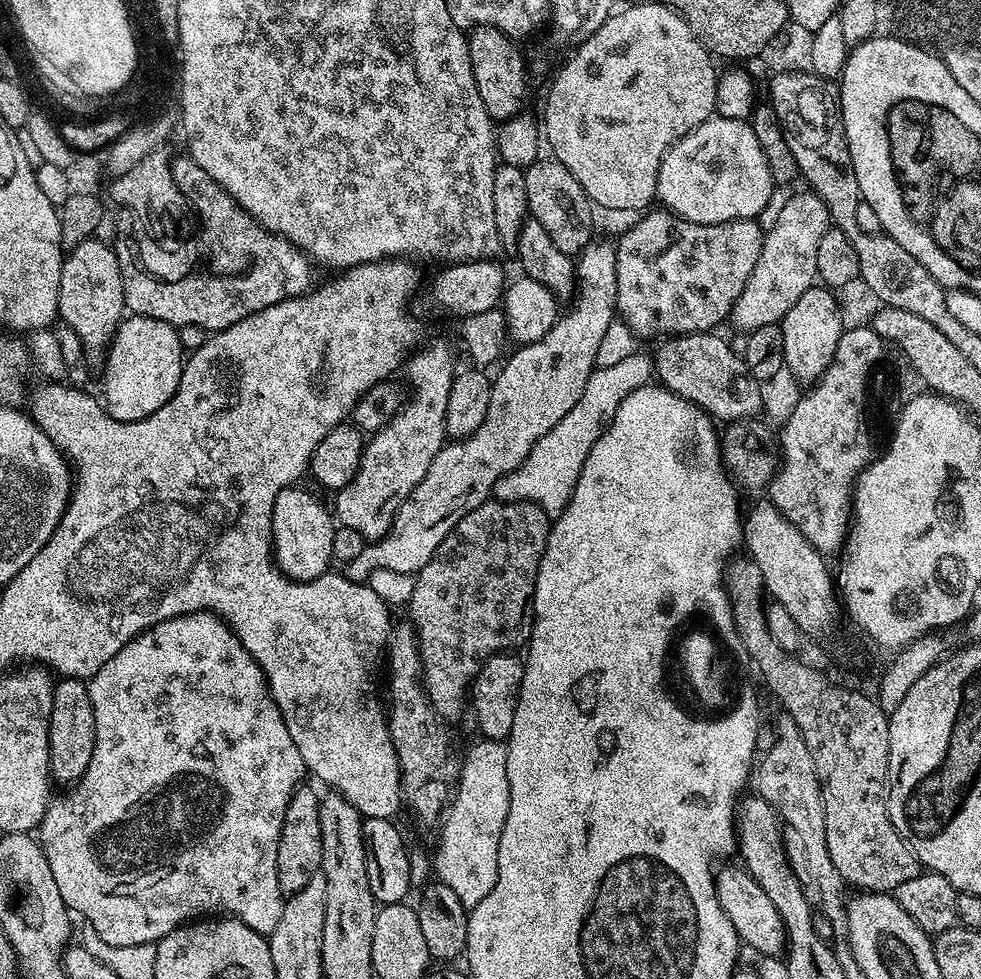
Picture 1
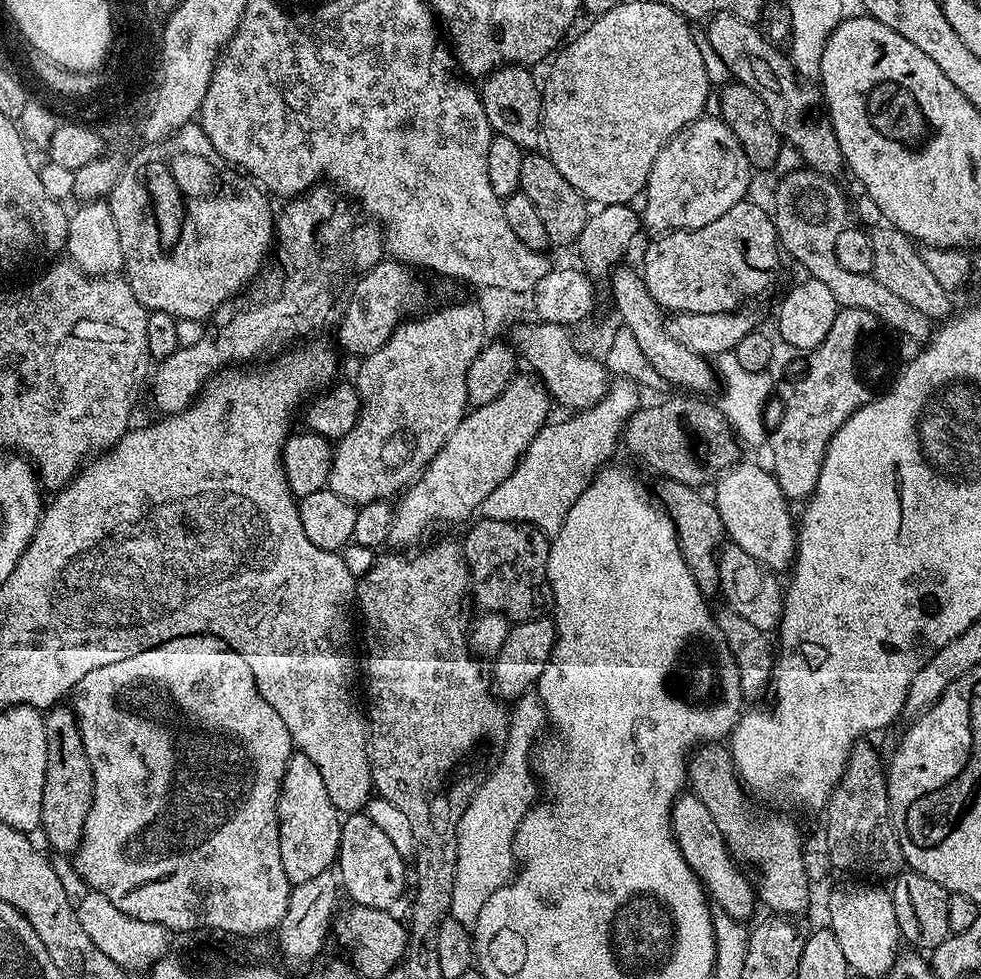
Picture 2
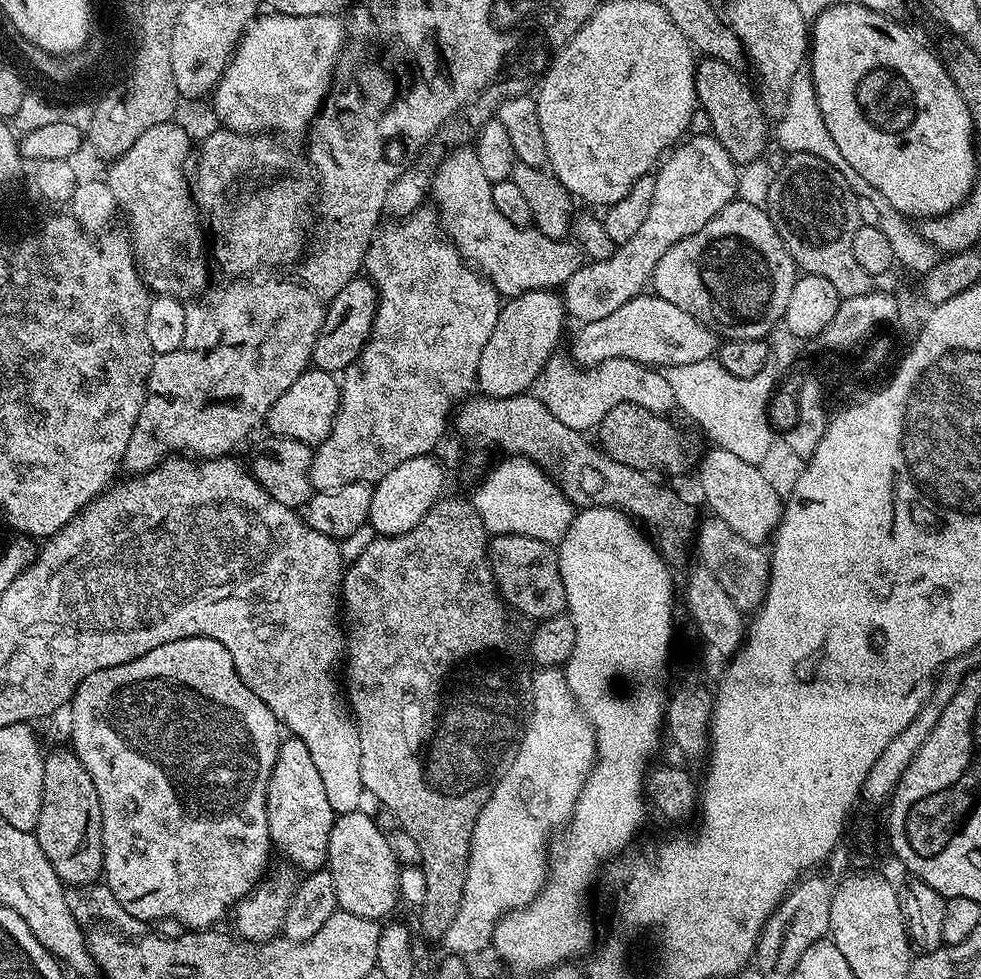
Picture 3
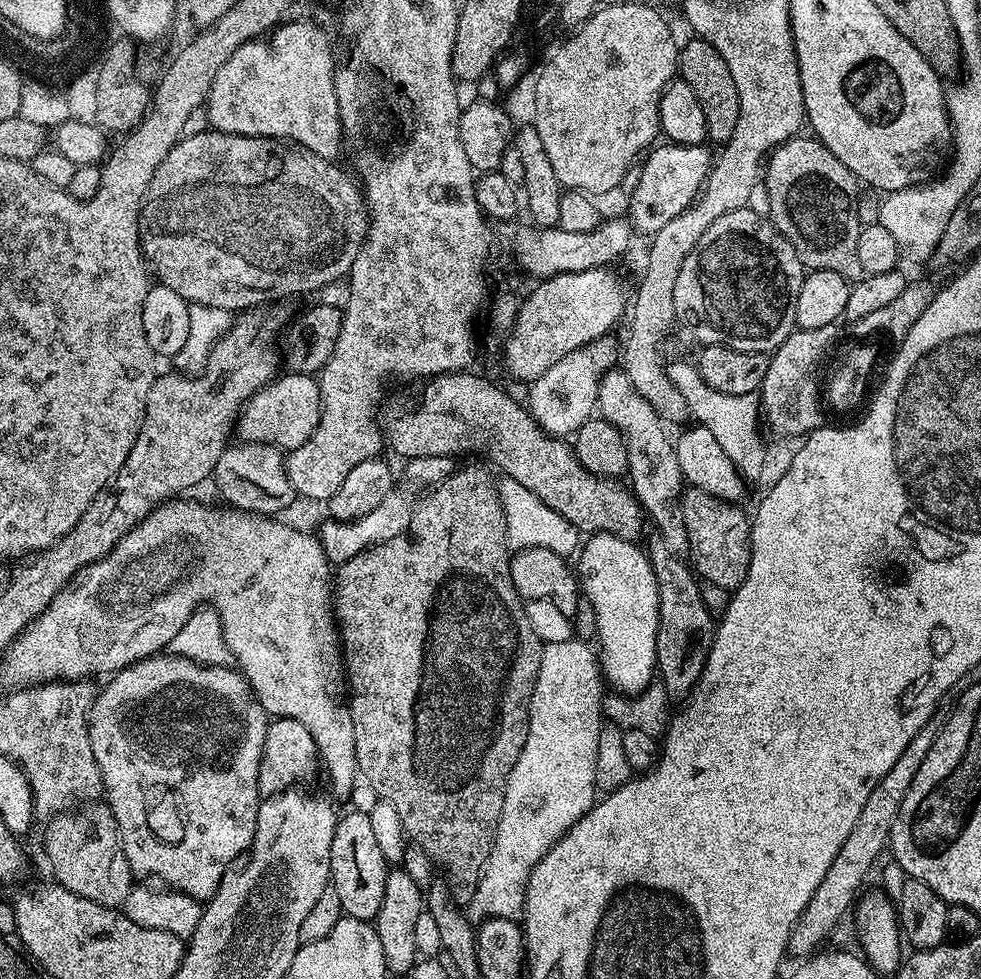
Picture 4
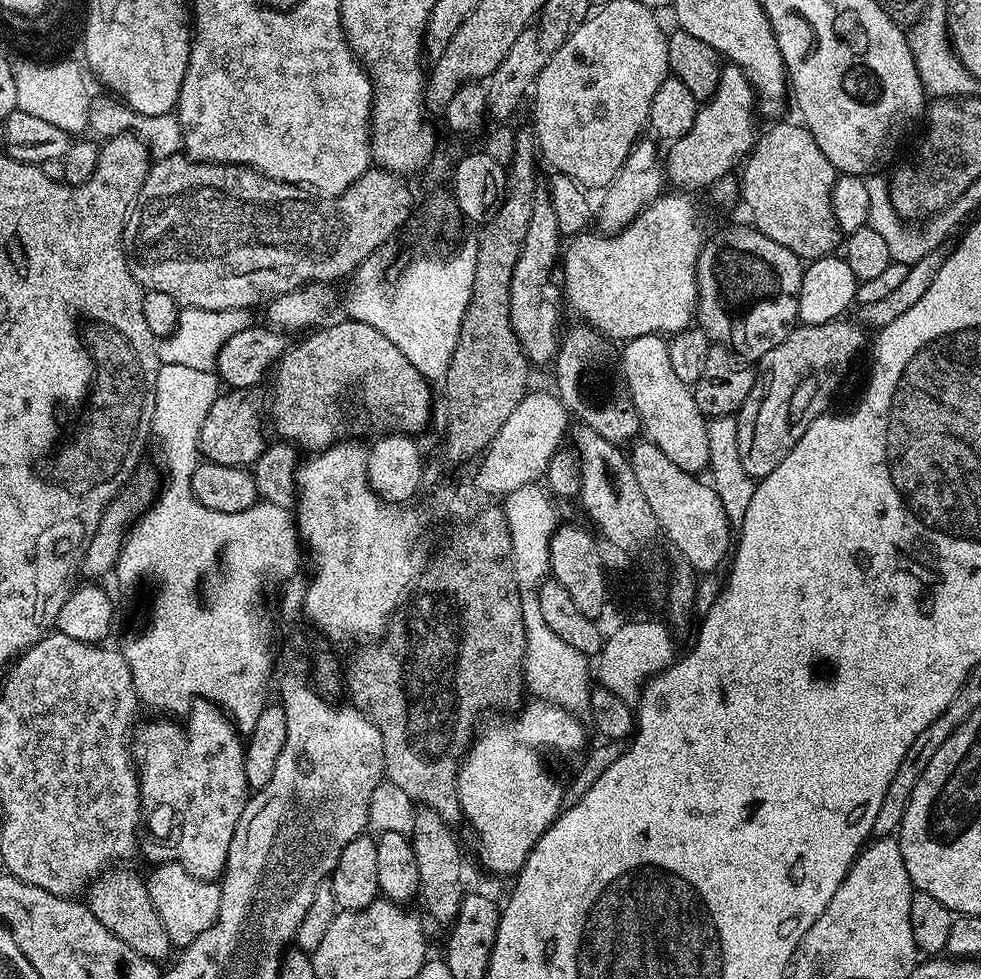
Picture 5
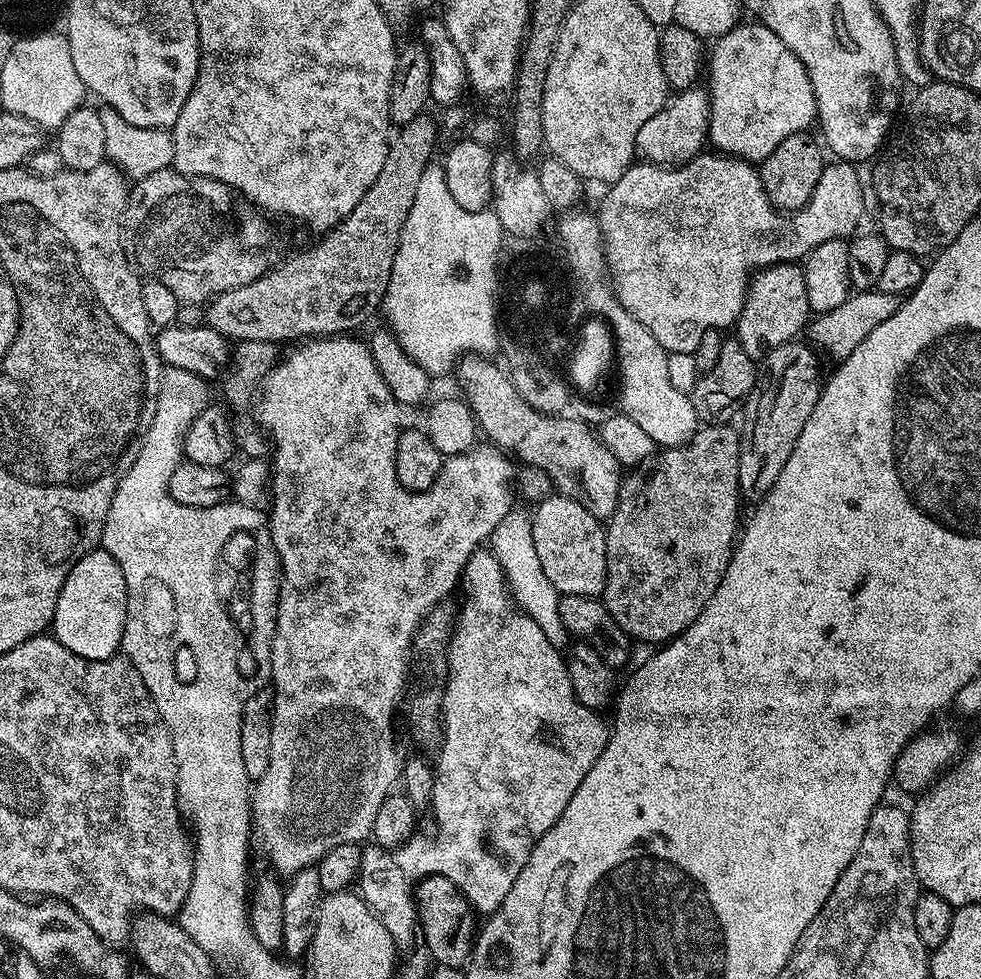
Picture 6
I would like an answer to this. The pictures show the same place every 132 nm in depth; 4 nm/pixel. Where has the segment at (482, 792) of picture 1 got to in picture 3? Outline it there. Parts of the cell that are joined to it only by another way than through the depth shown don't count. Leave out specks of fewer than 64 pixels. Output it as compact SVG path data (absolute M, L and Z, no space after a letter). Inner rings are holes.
M541 667L536 673L537 676L533 675L530 680L530 711L520 744L474 822L462 902L458 906L458 914L454 914L454 922L442 937L442 944L452 954L469 954L487 949L492 929L500 917L505 912L525 908L540 893L548 875L546 841L553 830L563 829L572 819L578 794L582 794L582 786L596 762L596 732L578 706L563 671L559 667Z

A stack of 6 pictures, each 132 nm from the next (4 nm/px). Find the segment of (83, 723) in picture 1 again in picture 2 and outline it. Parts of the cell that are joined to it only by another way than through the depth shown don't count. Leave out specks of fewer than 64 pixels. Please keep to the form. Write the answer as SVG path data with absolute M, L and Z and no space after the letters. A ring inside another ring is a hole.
M57 706L44 712L46 726L46 782L42 786L42 814L39 831L56 852L75 853L92 805L92 763L82 742L80 723L71 707Z

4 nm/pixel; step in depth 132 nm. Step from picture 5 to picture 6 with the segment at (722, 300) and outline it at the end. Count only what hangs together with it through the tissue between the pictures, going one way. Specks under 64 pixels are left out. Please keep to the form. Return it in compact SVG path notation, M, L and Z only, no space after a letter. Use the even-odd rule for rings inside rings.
M796 262L772 264L769 268L759 269L751 277L740 318L734 325L734 336L746 354L763 358L778 346L795 341L799 337L796 335L805 331L809 320L803 267Z

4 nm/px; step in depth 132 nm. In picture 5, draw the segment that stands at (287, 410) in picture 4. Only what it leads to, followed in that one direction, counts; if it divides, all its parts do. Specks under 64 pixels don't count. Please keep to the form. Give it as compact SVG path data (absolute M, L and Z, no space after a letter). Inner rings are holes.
M233 388L210 406L210 414L206 414L206 422L202 422L200 435L200 450L205 461L235 468L255 465L266 447L266 400L258 393L256 388Z

